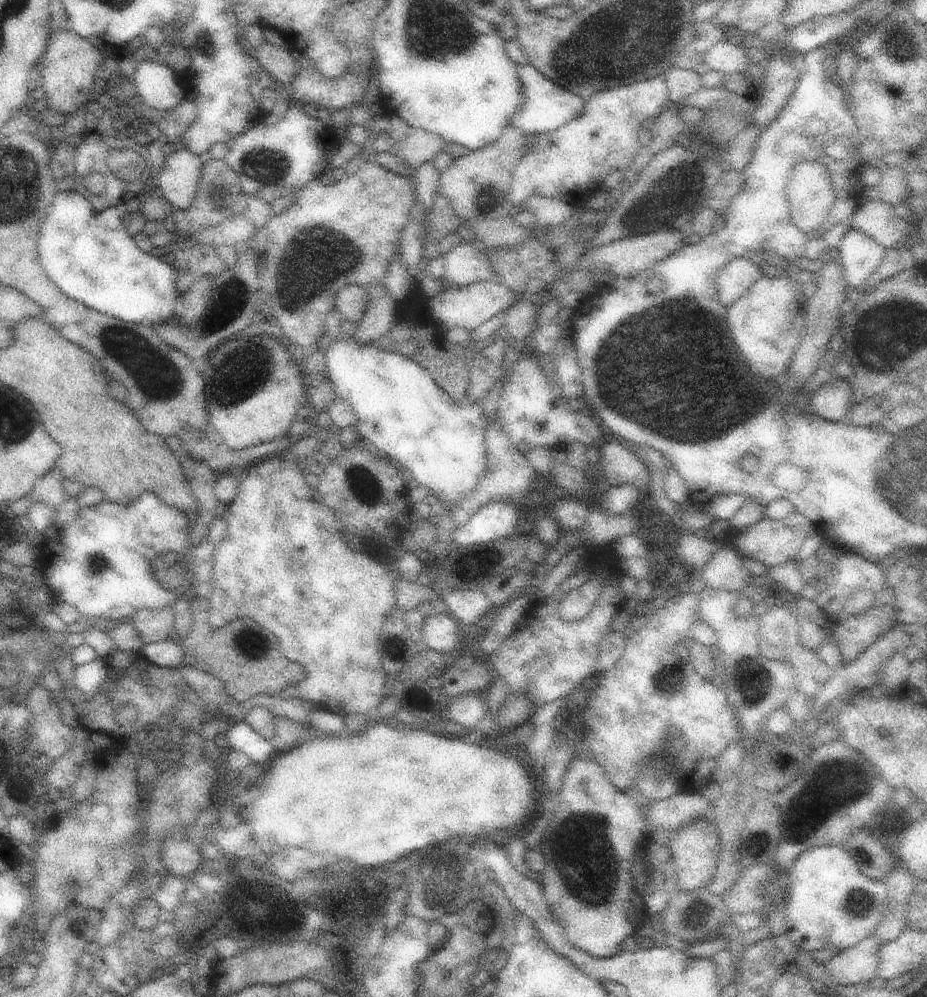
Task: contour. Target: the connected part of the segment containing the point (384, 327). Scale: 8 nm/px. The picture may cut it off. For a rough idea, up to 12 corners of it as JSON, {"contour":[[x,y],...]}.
{"contour":[[383,282],[367,286],[359,342],[377,342],[397,320],[397,302]]}

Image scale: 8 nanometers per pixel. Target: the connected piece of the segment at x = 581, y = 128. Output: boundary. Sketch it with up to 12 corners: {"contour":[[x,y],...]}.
{"contour":[[661,76],[595,94],[515,166],[511,204],[571,206],[629,168]]}

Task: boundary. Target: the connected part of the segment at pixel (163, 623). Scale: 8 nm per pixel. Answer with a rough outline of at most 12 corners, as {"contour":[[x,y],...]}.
{"contour":[[143,608],[131,622],[145,646],[169,640],[173,608]]}

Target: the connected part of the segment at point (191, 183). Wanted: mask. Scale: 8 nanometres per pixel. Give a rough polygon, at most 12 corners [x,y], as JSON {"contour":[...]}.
{"contour":[[177,146],[155,174],[157,194],[185,210],[197,194],[201,160]]}

